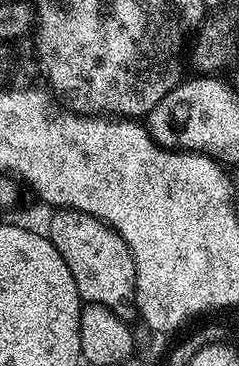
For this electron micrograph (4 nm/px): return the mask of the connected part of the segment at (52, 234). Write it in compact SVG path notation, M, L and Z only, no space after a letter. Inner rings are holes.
M63 207L52 214L47 237L55 249L59 249L59 257L67 261L67 269L71 269L71 277L75 277L75 289L79 289L82 300L103 305L121 319L132 320L137 315L137 278L135 261L127 241L123 241L114 227L109 227L91 213Z

